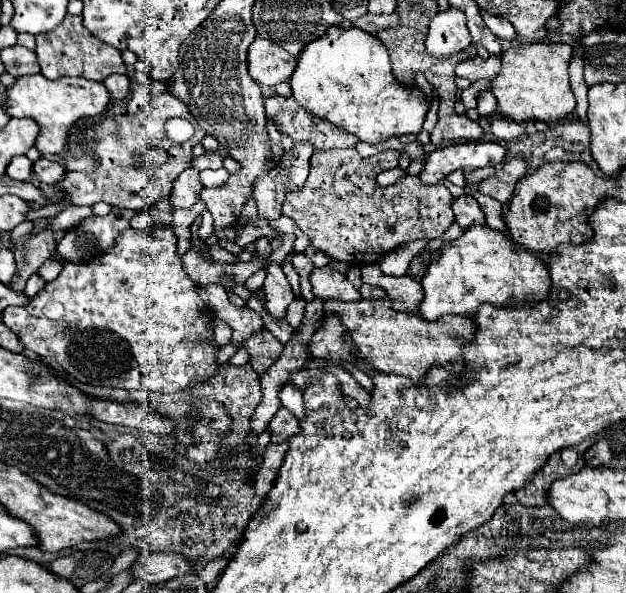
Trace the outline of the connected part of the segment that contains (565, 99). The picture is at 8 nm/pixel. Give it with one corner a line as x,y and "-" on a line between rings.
532,43
502,51
502,69
492,79
492,93
498,99
502,115
526,123
526,121
562,121
576,109
576,97
570,87
568,63
572,47
566,43

